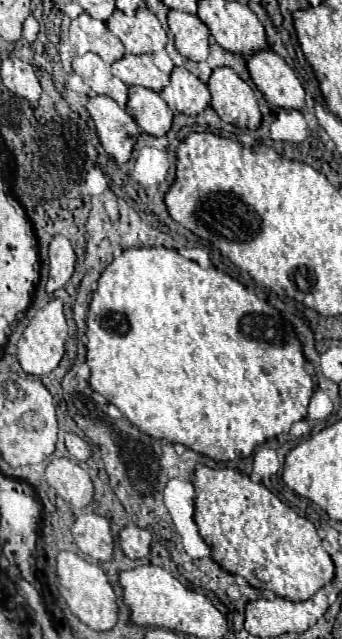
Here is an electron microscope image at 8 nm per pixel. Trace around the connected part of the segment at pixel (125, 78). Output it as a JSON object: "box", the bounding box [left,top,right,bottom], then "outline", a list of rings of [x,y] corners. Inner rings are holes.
{"box":[112,54,168,92],"outline":[[[124,54],[112,66],[112,74],[118,76],[126,86],[140,84],[154,92],[160,92],[168,84],[168,74],[156,68],[150,54]]]}

